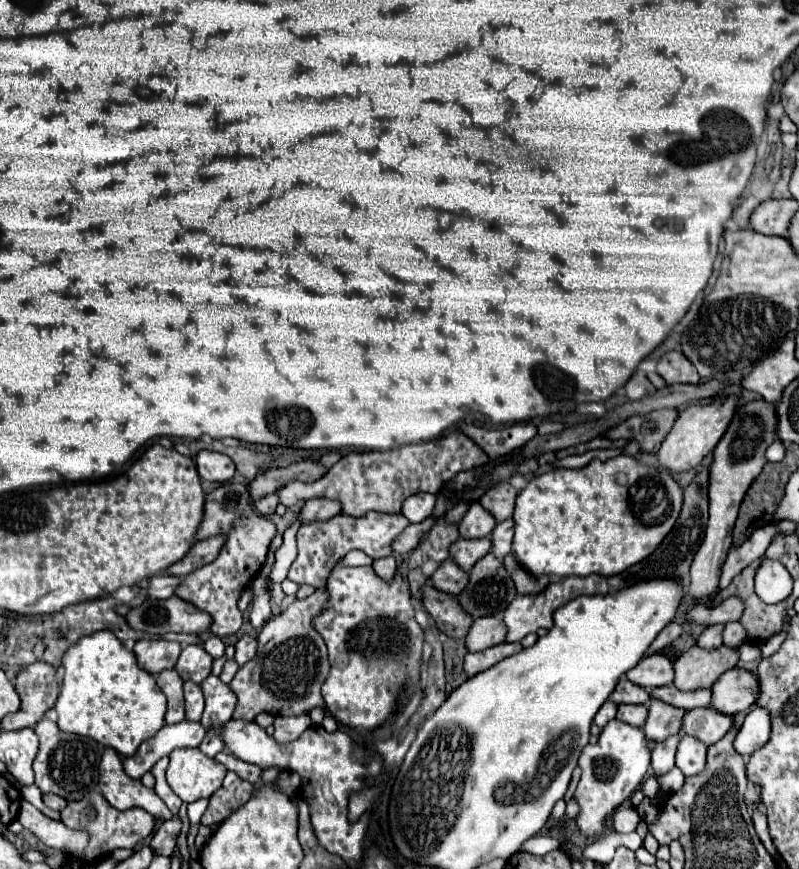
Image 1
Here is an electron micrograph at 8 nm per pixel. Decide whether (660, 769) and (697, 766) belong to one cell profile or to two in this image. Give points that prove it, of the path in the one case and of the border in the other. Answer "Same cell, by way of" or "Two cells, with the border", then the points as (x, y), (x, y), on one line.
Two cells, with the border (676, 766), (677, 747), (680, 743), (683, 733)

